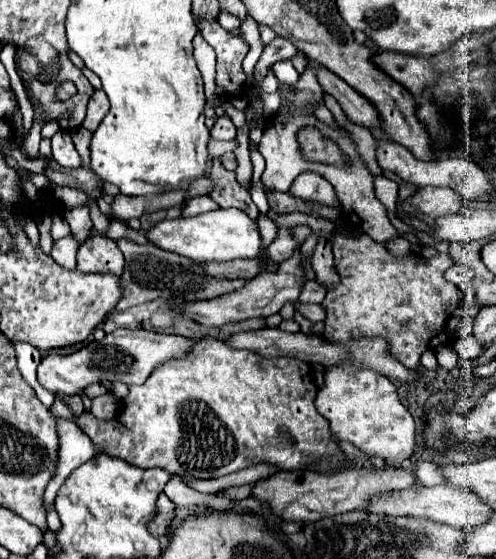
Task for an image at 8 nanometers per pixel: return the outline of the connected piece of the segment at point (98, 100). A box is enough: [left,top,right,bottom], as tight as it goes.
[83,89,109,131]

